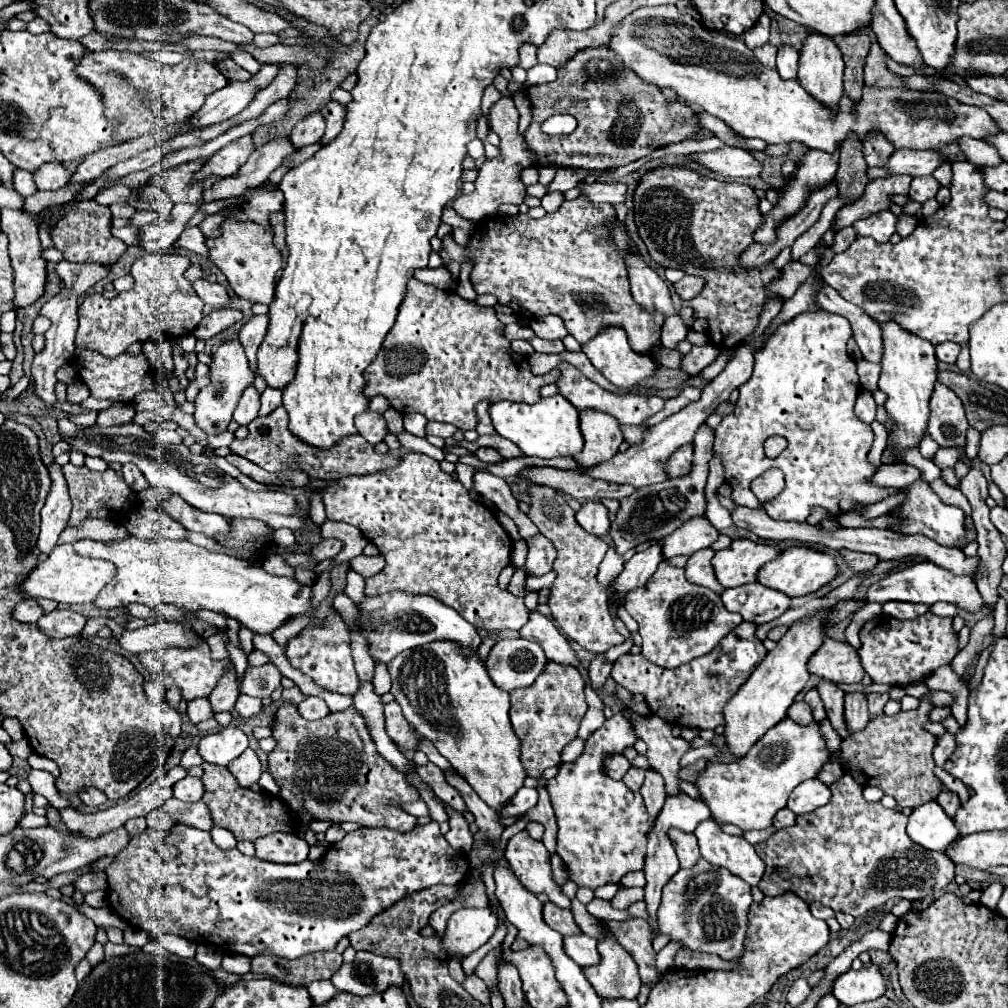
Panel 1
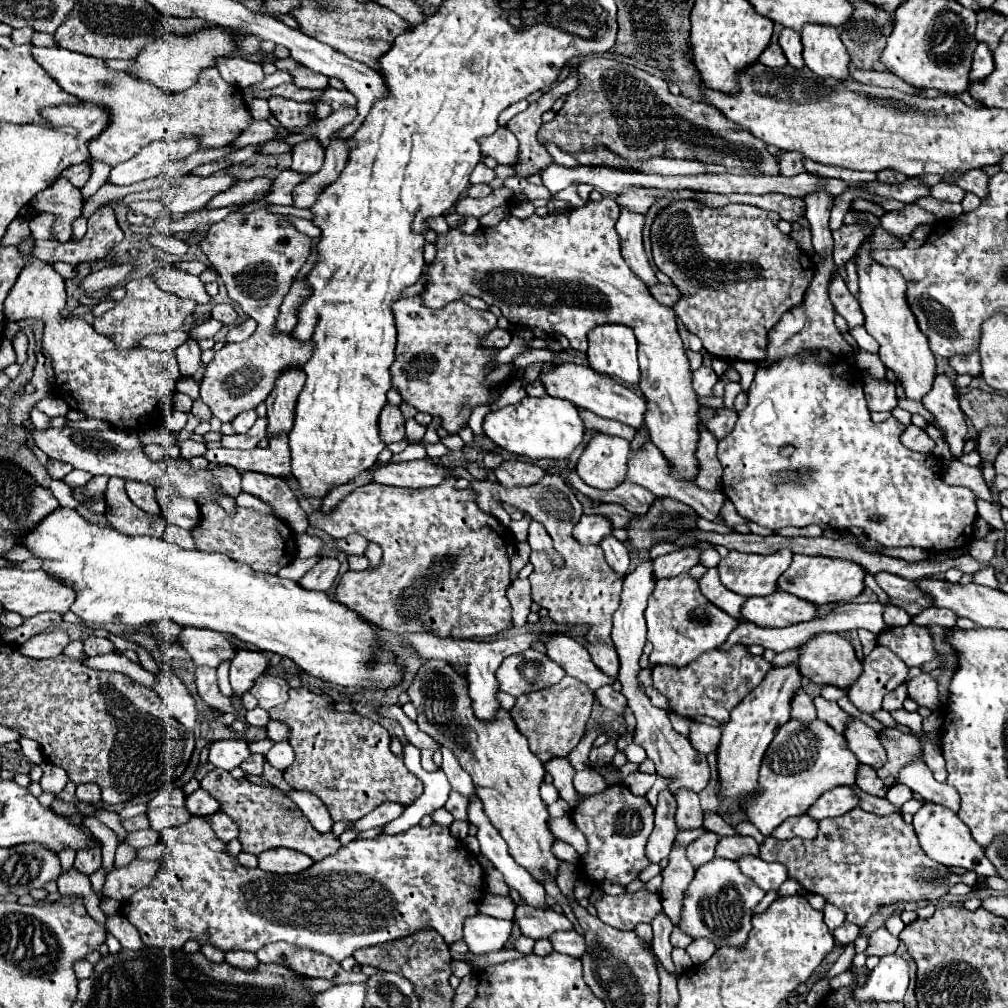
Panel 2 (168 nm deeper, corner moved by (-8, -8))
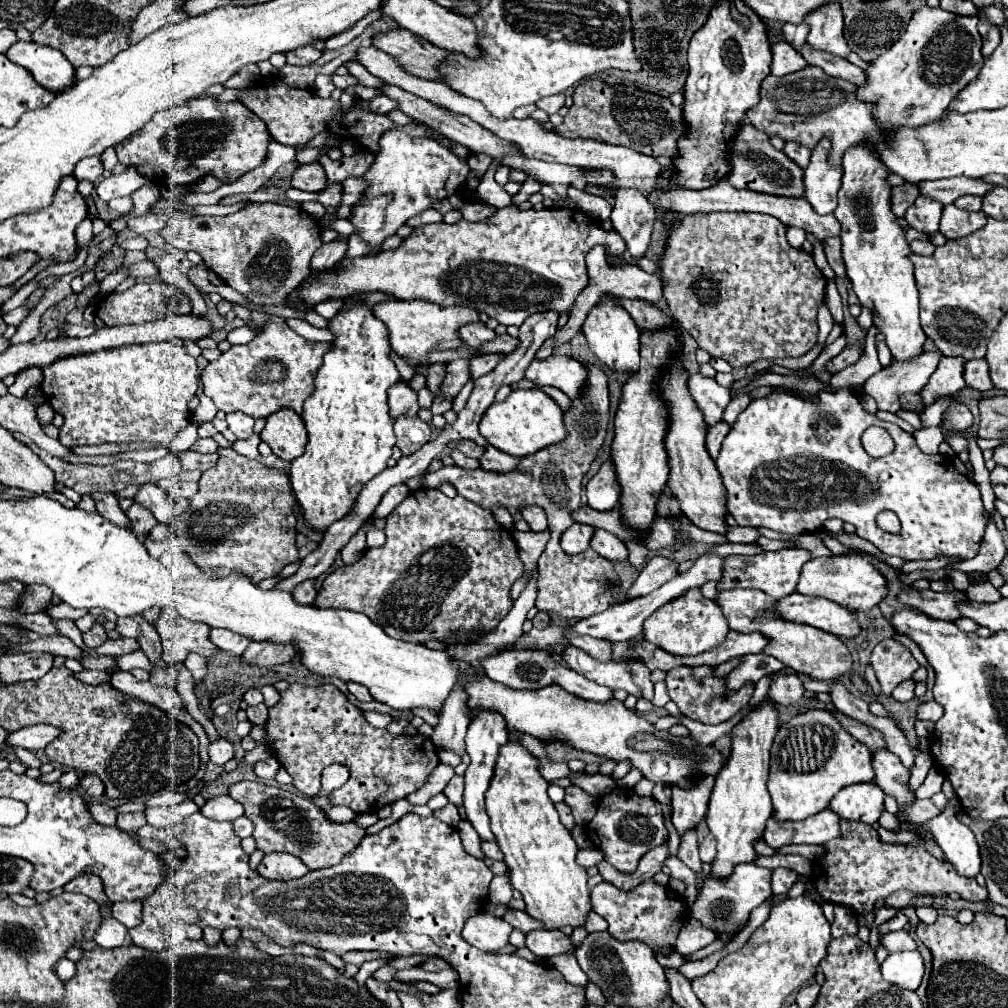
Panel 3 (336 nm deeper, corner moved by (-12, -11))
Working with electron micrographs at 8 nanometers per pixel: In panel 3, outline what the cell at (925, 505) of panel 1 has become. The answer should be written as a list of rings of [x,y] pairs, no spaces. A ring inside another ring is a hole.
[[[774,388],[768,396],[754,400],[744,414],[738,416],[728,436],[722,442],[720,456],[716,458],[722,484],[726,488],[728,512],[740,526],[766,526],[782,534],[806,534],[824,530],[824,522],[840,518],[856,526],[856,534],[870,540],[888,556],[900,556],[904,560],[930,560],[936,556],[960,556],[964,560],[976,556],[984,538],[984,506],[978,486],[966,476],[956,472],[950,458],[942,454],[924,454],[912,434],[904,432],[896,424],[886,424],[868,414],[860,398],[848,390],[824,390],[816,400],[808,400],[802,394],[794,394],[782,388]],[[832,418],[836,426],[828,422]],[[870,426],[882,426],[894,440],[896,448],[890,456],[872,458],[862,448],[862,434]],[[882,510],[894,510],[900,518],[902,532],[890,534],[876,526],[876,516]]]

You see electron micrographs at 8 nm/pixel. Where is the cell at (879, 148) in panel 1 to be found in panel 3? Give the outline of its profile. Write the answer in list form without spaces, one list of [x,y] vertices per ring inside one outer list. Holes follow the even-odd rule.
[[[900,184],[892,188],[892,212],[902,218],[904,212],[914,204],[914,200],[918,198],[918,186],[916,184]]]

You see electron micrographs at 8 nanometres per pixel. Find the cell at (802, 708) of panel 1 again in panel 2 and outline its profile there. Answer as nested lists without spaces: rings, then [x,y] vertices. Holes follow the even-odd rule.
[[[796,689],[792,701],[790,701],[790,717],[798,719],[798,721],[812,721],[816,719],[816,709],[812,703],[812,697],[804,691],[804,689]]]

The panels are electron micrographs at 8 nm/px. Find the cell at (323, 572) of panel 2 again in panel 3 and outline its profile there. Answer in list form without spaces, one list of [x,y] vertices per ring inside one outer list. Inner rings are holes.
[[[306,580],[306,582],[302,582],[302,584],[298,584],[296,588],[294,588],[294,592],[292,592],[292,596],[296,598],[296,602],[300,602],[300,604],[312,604],[314,600],[316,600],[316,588],[314,588],[314,582],[316,580]]]

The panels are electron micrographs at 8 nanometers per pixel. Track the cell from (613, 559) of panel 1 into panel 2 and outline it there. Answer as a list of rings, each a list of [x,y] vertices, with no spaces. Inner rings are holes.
[[[612,533],[608,537],[604,537],[600,541],[600,547],[604,551],[604,557],[608,561],[608,565],[620,575],[620,577],[626,577],[626,571],[628,571],[628,563],[630,563],[630,557],[628,557],[628,549],[622,541],[618,541]]]

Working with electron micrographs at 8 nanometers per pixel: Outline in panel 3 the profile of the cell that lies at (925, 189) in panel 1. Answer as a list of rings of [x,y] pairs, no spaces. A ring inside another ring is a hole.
[[[960,196],[960,200],[954,202],[958,208],[962,210],[970,210],[970,212],[978,212],[982,208],[982,198],[980,196]]]

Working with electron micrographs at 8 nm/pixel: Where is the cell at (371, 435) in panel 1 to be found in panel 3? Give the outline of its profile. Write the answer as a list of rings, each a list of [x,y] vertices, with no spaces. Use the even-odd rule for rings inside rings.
[[[398,382],[388,390],[388,406],[390,406],[390,416],[396,420],[396,416],[416,416],[420,406],[416,402],[416,392],[406,386],[406,382]]]

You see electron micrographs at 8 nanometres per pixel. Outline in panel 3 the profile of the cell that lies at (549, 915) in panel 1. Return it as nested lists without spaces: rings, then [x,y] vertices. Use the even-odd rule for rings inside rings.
[[[508,910],[504,920],[524,934],[528,934],[530,930],[542,930],[544,928],[544,924],[540,924],[540,920],[528,916],[528,912],[520,912],[520,910]]]

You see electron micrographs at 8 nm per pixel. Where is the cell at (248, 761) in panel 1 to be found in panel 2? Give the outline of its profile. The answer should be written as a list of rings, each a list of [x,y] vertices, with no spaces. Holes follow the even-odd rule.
[[[250,755],[240,767],[250,775],[262,775],[262,765],[264,765],[264,755]]]

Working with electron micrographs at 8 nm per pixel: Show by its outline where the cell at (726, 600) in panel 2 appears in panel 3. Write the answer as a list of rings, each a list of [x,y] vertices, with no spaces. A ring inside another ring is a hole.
[[[732,588],[728,592],[718,592],[718,596],[716,596],[716,604],[722,608],[722,614],[728,620],[732,630],[766,634],[770,644],[766,646],[764,654],[778,658],[784,666],[794,668],[798,674],[806,674],[812,680],[832,682],[832,680],[840,680],[840,676],[852,672],[852,656],[850,656],[846,644],[838,636],[832,636],[830,632],[816,630],[816,628],[810,628],[804,624],[792,624],[792,622],[782,620],[780,616],[774,614],[774,602],[776,600],[772,600],[768,594],[764,594],[760,590]]]

